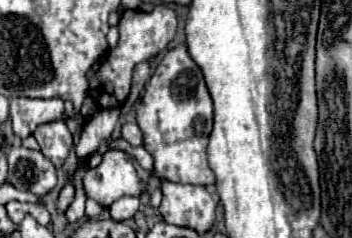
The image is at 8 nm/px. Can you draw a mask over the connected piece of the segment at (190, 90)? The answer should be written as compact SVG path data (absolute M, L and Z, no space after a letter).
M186 45L170 49L146 83L144 97L136 109L138 127L144 133L144 149L154 159L154 175L174 183L212 185L214 173L208 165L208 137L212 131L212 99L200 67L192 61Z

